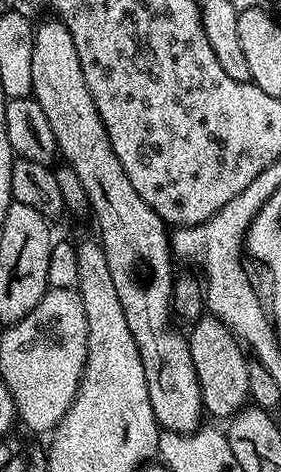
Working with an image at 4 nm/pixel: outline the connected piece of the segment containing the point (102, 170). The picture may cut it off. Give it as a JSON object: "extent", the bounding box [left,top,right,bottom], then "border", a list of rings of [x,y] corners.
{"extent":[27,19,203,432],"border":[[[48,19],[41,25],[38,23],[33,34],[33,54],[27,65],[29,80],[33,83],[31,95],[39,102],[47,118],[47,126],[51,126],[51,134],[55,134],[60,159],[69,164],[75,174],[79,174],[79,182],[83,182],[83,190],[87,190],[87,198],[93,207],[92,215],[97,216],[97,228],[101,231],[99,239],[105,247],[107,266],[111,266],[111,278],[115,281],[119,302],[123,302],[127,326],[135,338],[135,346],[139,346],[139,358],[143,362],[147,378],[147,394],[151,398],[151,410],[158,425],[166,432],[196,432],[203,424],[201,391],[199,378],[195,374],[195,362],[191,362],[186,333],[180,332],[173,325],[175,257],[171,251],[170,229],[159,218],[159,214],[155,214],[155,210],[151,210],[151,206],[147,206],[147,202],[143,202],[143,198],[135,194],[135,186],[131,186],[131,178],[127,178],[123,162],[119,162],[119,158],[115,158],[115,150],[111,150],[111,138],[107,138],[107,130],[103,126],[103,118],[99,118],[95,98],[91,98],[91,90],[87,90],[87,78],[83,78],[83,66],[79,66],[79,50],[75,50],[71,30],[67,30],[61,20]]]}

